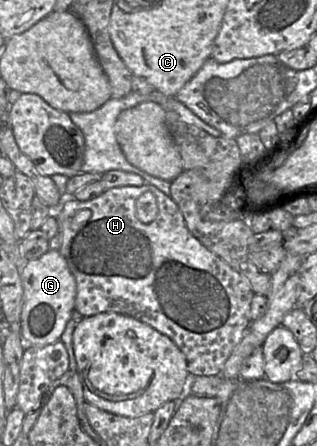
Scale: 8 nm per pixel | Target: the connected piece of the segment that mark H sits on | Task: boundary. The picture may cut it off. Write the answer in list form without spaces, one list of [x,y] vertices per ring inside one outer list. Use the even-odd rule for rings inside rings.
[[[145,184],[140,187],[121,186],[104,190],[100,196],[89,201],[79,201],[73,197],[70,198],[70,196],[67,195],[66,201],[60,207],[54,209],[53,215],[58,221],[58,231],[61,234],[62,240],[59,252],[66,260],[76,281],[76,312],[81,314],[83,317],[105,312],[116,312],[133,317],[155,328],[160,333],[169,337],[176,344],[186,357],[189,374],[197,376],[216,376],[222,374],[225,364],[231,356],[234,348],[241,342],[253,322],[250,308],[254,292],[244,276],[232,269],[217,255],[209,251],[190,233],[186,227],[180,209],[170,196],[164,194],[162,191],[150,184]],[[144,193],[152,193],[155,196],[158,205],[158,215],[155,220],[150,223],[143,223],[136,217],[135,213],[136,200]]]

